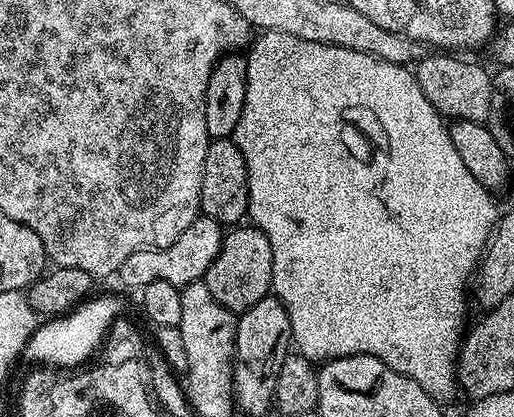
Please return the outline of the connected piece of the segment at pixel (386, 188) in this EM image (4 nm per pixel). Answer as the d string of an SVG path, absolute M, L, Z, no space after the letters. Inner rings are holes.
M280 31L262 32L254 40L250 50L246 52L246 57L247 88L245 89L245 109L241 109L241 121L237 121L237 129L233 138L235 144L239 146L241 153L245 157L245 165L249 173L249 205L247 206L247 215L250 222L258 227L260 231L263 231L265 237L269 237L269 245L273 249L271 290L275 298L283 302L284 309L289 313L289 325L291 326L294 350L312 361L340 359L346 355L372 355L381 361L385 361L385 365L389 365L397 373L401 373L405 377L417 381L417 385L421 385L421 389L425 389L425 393L429 393L429 397L433 397L436 401L444 401L443 399L449 398L451 394L456 394L457 380L455 378L455 365L465 334L463 322L467 319L469 284L472 282L476 267L479 266L479 260L483 257L483 252L487 250L487 242L491 240L491 233L495 230L497 222L497 210L495 211L495 203L491 200L494 199L492 192L483 188L477 181L477 177L473 177L473 173L469 173L469 169L465 169L465 161L461 161L461 153L457 153L457 149L453 145L451 133L444 116L440 115L437 108L431 104L429 97L425 97L425 93L421 93L421 85L417 85L414 74L404 64L381 61L369 53L357 53L353 49L334 47L328 43L310 43L304 39L286 35Z

